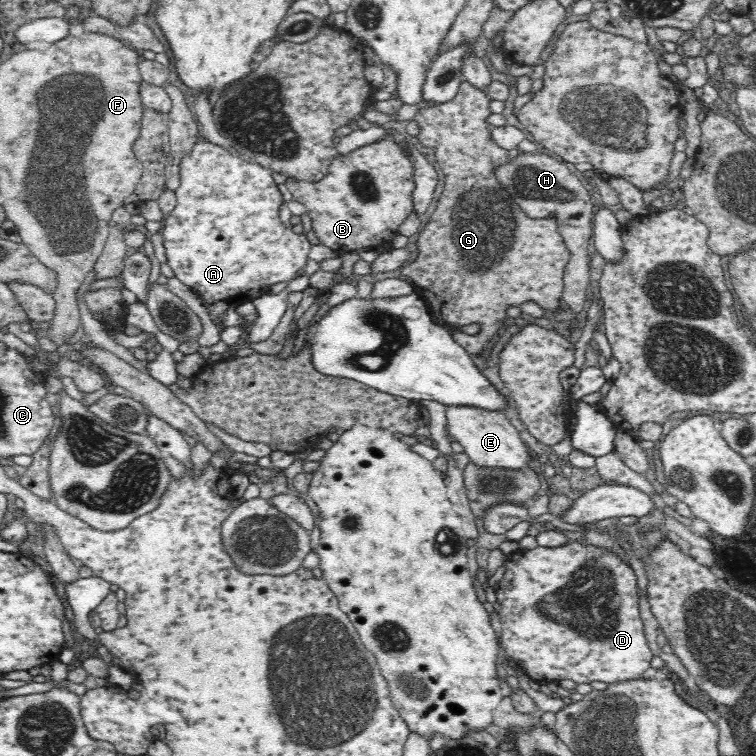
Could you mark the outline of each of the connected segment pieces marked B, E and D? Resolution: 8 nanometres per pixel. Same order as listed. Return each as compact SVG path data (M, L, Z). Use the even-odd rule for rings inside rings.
M390 134L356 148L349 154L336 156L329 167L329 172L318 182L311 183L297 178L285 180L293 199L302 202L311 219L312 231L320 244L347 256L354 254L364 246L387 246L392 238L399 234L399 226L413 212L412 194L415 189L414 161L408 142L399 143Z
M446 406L445 411L447 436L462 445L474 464L490 468L526 468L532 464L530 448L520 438L520 432L510 424L504 411L476 406Z
M582 536L582 540L562 547L518 550L507 557L504 567L504 577L493 588L500 604L502 652L510 655L533 682L558 682L568 678L578 684L594 680L618 683L641 678L650 668L654 654L641 619L638 577L617 552L608 547L594 547Z

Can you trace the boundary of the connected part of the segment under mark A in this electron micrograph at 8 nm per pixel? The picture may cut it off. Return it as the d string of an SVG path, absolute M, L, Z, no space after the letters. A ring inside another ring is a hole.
M201 139L191 148L190 154L187 154L186 158L182 160L180 164L180 184L175 190L177 196L177 203L174 210L165 217L162 221L162 238L164 239L165 256L168 266L172 269L174 276L190 287L193 291L196 291L202 301L207 306L208 315L212 319L212 322L216 325L216 328L221 336L221 332L226 328L223 324L223 316L225 312L231 307L236 307L240 304L246 303L251 299L256 299L258 296L265 293L266 290L272 284L278 284L278 282L288 282L292 280L299 270L304 268L306 260L308 260L308 252L310 252L310 241L302 233L293 233L291 227L282 222L278 215L278 206L282 204L282 194L278 191L277 182L272 178L273 172L270 169L265 169L260 164L253 163L250 160L245 160L242 157L238 157L231 151L227 151L223 147L214 145L214 143L205 142Z

